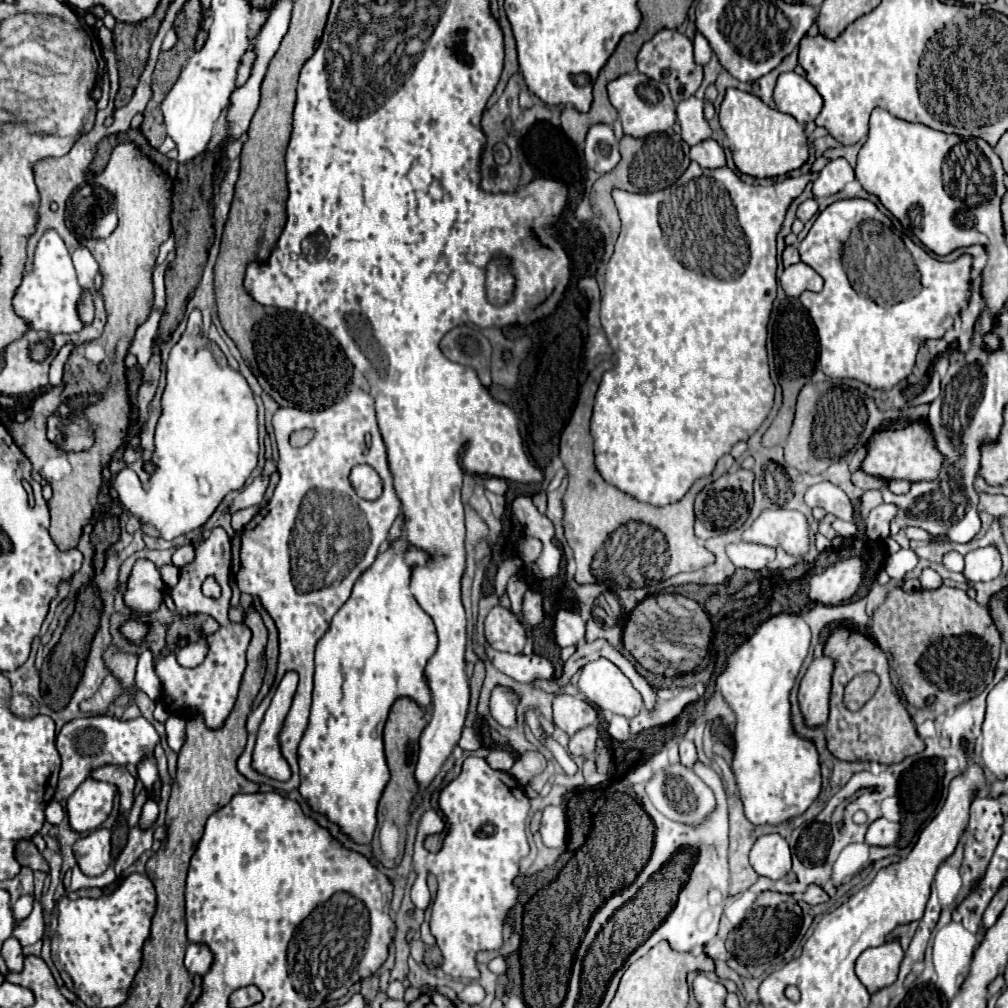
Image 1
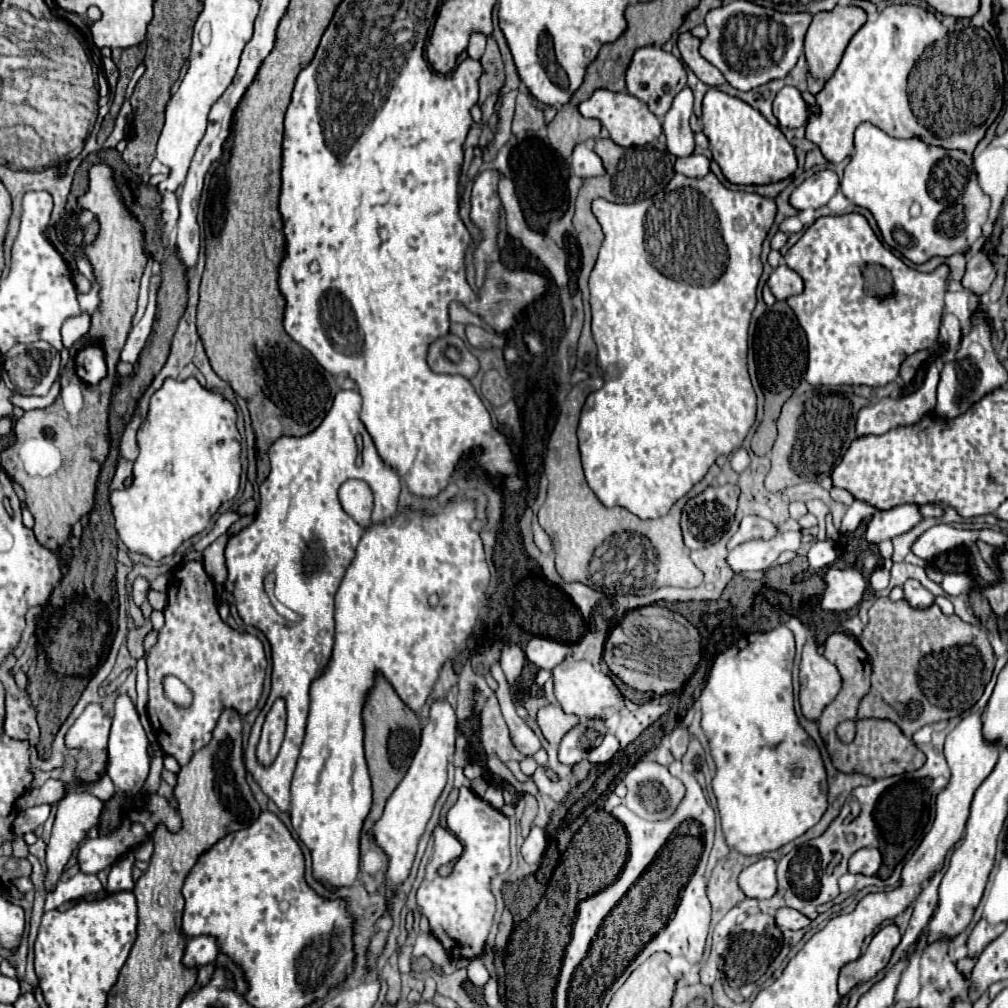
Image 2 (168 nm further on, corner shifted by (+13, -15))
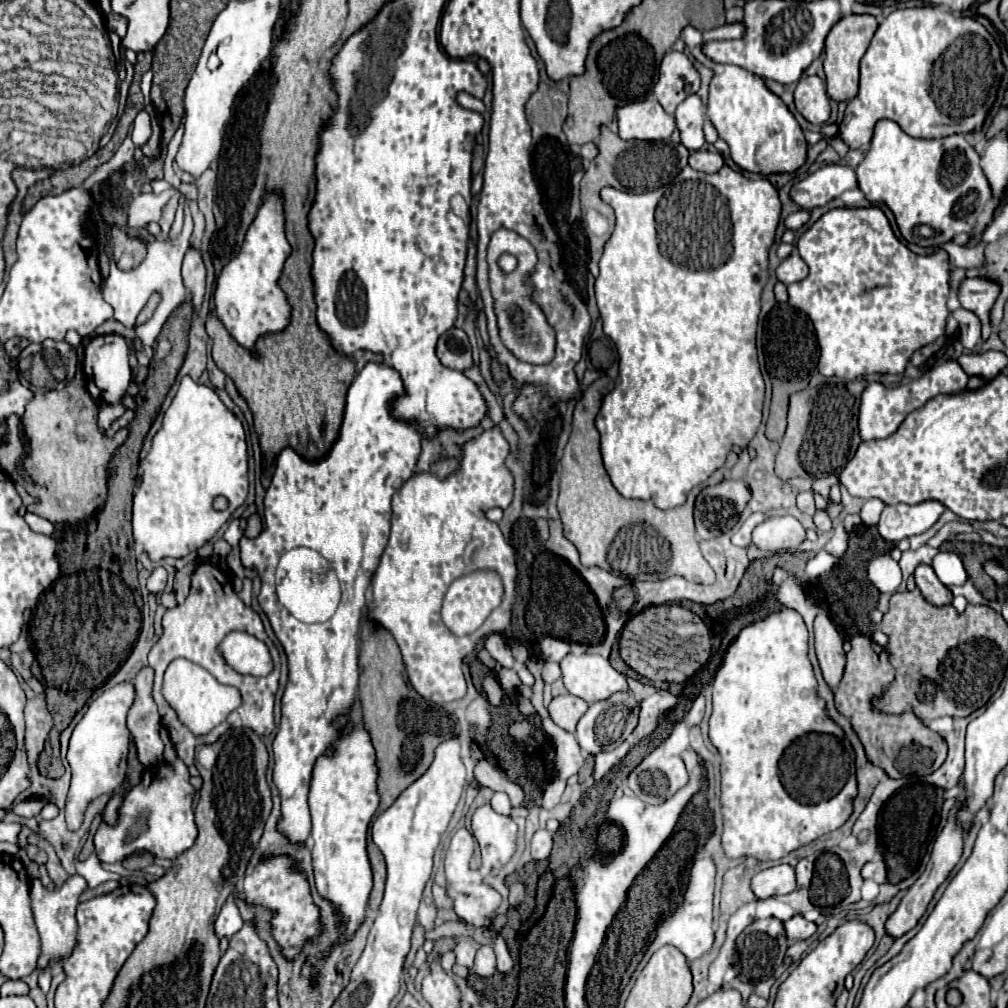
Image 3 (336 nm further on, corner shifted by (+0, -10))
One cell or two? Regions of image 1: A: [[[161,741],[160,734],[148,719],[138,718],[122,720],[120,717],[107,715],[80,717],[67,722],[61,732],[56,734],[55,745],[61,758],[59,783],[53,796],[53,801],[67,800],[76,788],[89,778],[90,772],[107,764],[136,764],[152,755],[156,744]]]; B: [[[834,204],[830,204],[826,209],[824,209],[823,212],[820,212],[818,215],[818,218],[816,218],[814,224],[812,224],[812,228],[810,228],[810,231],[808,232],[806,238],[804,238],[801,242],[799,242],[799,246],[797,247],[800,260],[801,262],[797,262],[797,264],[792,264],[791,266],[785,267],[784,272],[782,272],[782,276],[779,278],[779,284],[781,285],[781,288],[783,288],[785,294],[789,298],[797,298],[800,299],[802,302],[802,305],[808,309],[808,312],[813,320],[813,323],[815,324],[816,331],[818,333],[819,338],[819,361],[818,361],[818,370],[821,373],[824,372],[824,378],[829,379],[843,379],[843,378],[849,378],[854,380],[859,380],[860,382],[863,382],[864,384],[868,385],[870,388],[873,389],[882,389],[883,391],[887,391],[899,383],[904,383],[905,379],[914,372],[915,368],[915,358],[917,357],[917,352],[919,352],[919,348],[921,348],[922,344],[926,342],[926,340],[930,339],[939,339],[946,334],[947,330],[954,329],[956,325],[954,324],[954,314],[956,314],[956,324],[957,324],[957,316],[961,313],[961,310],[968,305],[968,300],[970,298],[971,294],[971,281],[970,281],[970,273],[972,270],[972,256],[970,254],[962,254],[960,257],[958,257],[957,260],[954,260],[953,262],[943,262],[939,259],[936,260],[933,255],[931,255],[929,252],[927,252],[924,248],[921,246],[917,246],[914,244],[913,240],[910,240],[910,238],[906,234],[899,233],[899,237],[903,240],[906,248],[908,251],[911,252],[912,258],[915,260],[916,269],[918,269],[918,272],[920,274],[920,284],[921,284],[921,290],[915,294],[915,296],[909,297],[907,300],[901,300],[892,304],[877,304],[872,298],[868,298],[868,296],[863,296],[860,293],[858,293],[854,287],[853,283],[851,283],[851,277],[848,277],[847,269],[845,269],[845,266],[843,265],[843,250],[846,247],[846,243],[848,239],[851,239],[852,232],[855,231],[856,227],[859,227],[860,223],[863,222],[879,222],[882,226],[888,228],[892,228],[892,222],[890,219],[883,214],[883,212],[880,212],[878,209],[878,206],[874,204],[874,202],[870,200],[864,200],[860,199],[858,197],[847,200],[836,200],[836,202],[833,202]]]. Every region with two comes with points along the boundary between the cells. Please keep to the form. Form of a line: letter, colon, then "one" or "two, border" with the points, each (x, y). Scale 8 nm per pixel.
A: one
B: two, border (801, 262), (807, 263), (822, 278), (822, 286), (818, 291), (807, 289), (799, 298)

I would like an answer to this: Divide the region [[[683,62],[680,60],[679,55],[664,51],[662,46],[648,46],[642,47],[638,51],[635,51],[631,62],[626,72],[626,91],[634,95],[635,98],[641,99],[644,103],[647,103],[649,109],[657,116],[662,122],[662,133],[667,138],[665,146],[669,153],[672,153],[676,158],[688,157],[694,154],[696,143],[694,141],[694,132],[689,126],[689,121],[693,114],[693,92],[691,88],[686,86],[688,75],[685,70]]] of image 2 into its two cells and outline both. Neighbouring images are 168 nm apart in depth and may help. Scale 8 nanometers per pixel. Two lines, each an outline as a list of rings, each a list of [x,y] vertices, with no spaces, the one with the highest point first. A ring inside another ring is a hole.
[[[662,46],[642,47],[635,51],[629,62],[626,72],[626,91],[647,103],[653,114],[662,120],[671,109],[674,97],[686,86],[688,75],[685,69],[679,55],[664,51]]]
[[[685,86],[674,97],[671,109],[661,120],[662,133],[667,138],[665,146],[676,158],[694,154],[696,147],[694,132],[689,126],[689,118],[693,114],[693,98],[691,88]]]

